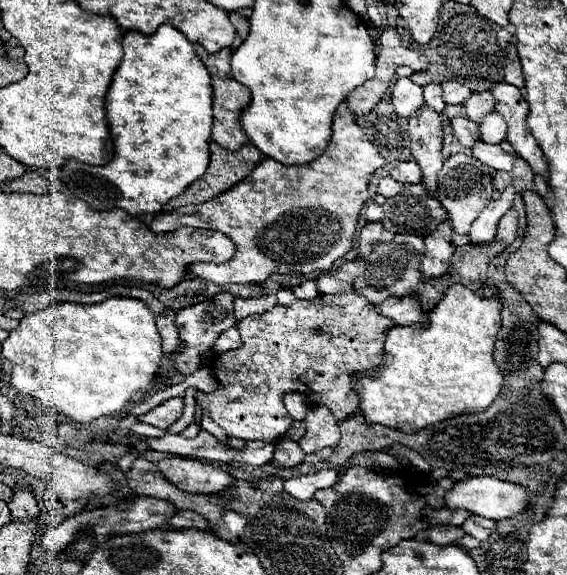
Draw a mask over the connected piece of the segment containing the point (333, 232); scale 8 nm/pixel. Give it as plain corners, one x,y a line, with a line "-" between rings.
342,102
336,110
332,122
332,138
326,150
312,162
304,166
282,166
272,158
264,158
248,178
230,188
228,192
216,196
214,200
200,206
184,206
172,212
156,214
150,222
152,232
172,232
182,226
210,228
226,234
234,246
236,254
224,264
192,264
188,268
190,276
200,280
208,280
214,284
246,284
246,282
264,282
270,274
280,272
314,272
314,270
330,270
334,260
344,256
352,248
352,240
356,234
358,216
362,204
368,200
368,178
380,166
384,166
384,158
378,154
374,144
366,138
366,134
356,124
356,118

